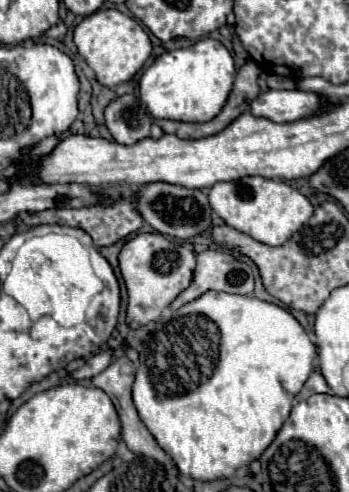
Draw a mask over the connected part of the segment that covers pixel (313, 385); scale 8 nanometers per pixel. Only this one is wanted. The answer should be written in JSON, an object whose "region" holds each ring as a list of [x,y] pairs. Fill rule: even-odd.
{"region":[[[311,373],[311,377],[309,377],[307,383],[303,385],[303,389],[301,389],[301,393],[299,393],[297,399],[303,401],[303,399],[315,395],[315,393],[331,393],[331,389],[329,389],[329,385],[325,383],[325,379],[323,379],[321,373]]]}

